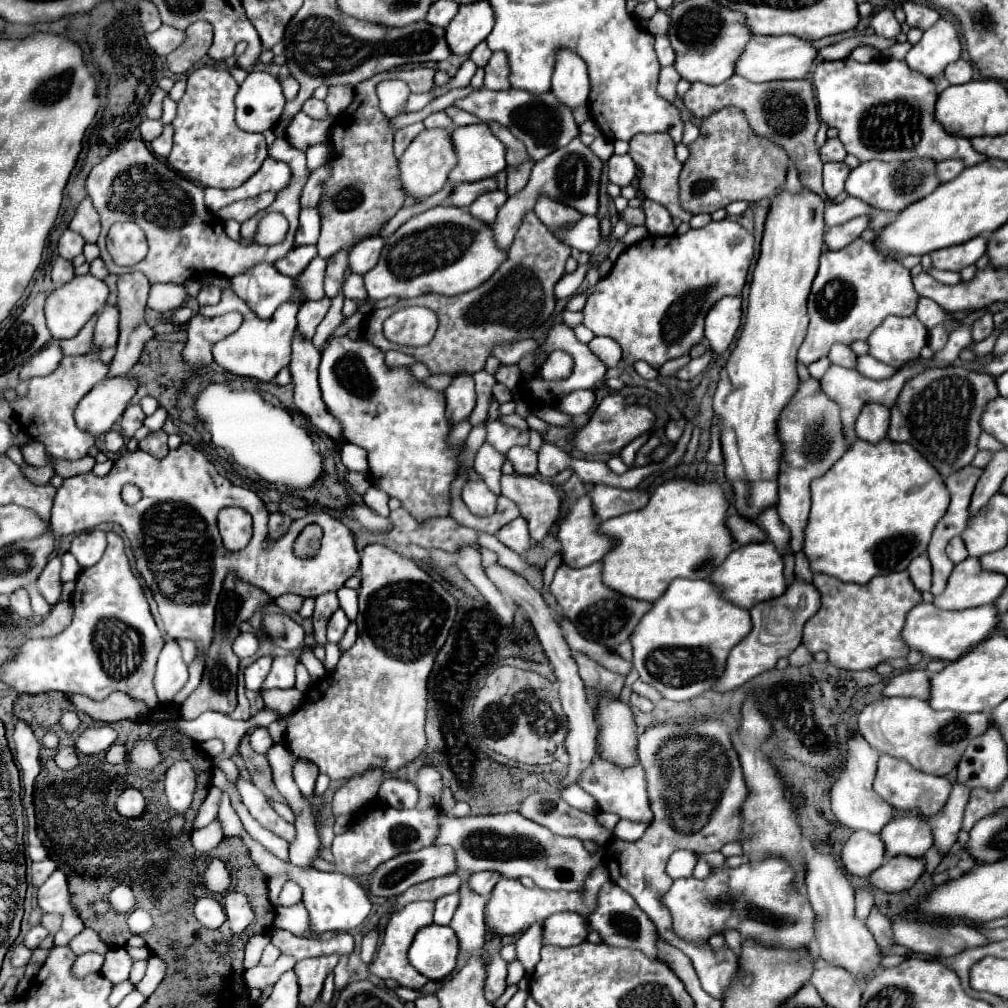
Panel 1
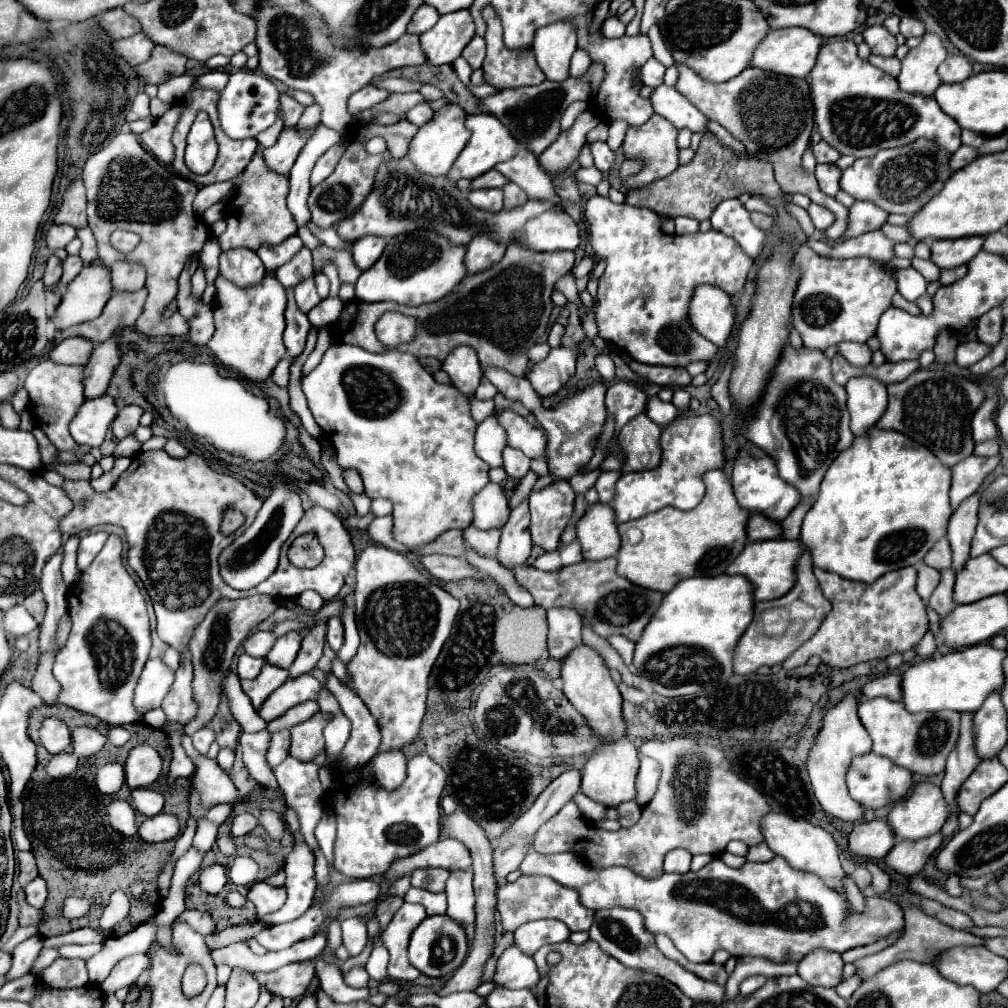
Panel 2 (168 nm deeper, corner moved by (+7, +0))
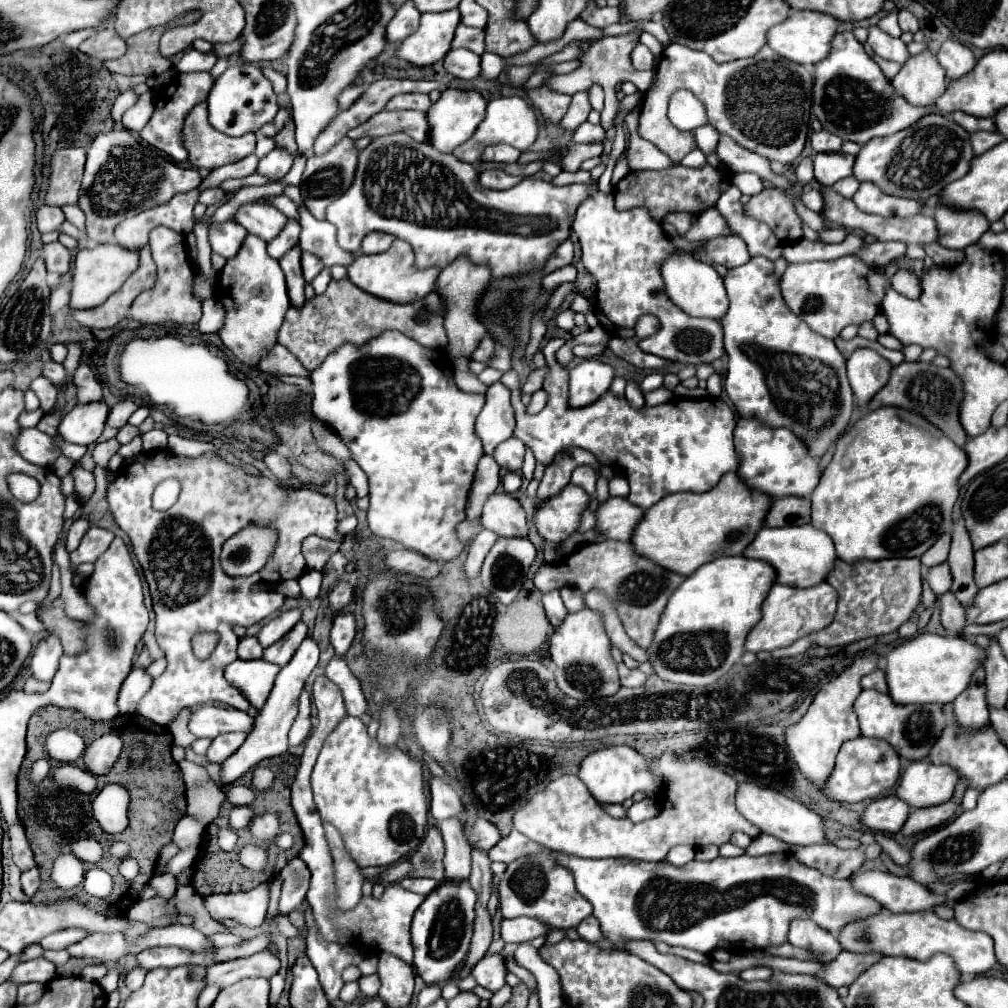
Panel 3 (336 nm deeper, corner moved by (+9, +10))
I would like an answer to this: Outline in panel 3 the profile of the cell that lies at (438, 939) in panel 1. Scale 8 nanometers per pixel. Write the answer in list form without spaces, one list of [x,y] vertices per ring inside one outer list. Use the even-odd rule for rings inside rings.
[[[446,880],[436,888],[436,892],[430,892],[428,898],[418,906],[414,920],[412,920],[412,944],[414,944],[414,966],[420,974],[420,978],[426,984],[442,984],[448,982],[454,974],[456,968],[464,962],[472,938],[472,928],[474,928],[474,904],[476,896],[474,890],[470,888],[470,882],[466,884],[446,884]]]

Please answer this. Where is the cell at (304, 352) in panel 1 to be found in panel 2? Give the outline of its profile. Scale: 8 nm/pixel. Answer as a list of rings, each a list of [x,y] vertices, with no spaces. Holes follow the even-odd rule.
[[[288,290],[288,308],[286,308],[286,330],[284,330],[284,346],[286,356],[294,362],[306,344],[306,334],[310,330],[310,320],[304,316],[296,302],[294,302],[294,290]]]

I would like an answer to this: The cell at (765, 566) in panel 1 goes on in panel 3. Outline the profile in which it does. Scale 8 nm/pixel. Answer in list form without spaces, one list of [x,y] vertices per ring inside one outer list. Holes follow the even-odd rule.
[[[812,524],[806,526],[786,526],[786,528],[762,528],[756,540],[744,550],[746,558],[760,558],[776,568],[776,582],[796,588],[810,588],[820,584],[834,568],[836,550],[830,536]]]

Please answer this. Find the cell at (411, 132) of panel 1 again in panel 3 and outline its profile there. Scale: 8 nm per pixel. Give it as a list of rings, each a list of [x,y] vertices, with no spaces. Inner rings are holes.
[[[382,110],[374,114],[368,122],[360,124],[358,128],[352,128],[348,132],[348,138],[358,140],[362,136],[384,136],[384,134],[396,134],[396,132],[406,132],[414,140],[424,142],[428,140],[428,116],[426,112],[418,110],[400,110],[400,112],[388,112]]]

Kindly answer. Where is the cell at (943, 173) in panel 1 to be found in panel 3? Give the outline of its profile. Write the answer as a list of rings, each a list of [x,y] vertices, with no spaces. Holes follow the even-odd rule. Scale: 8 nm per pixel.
[[[980,130],[980,132],[974,132],[970,136],[970,142],[972,142],[972,148],[974,148],[976,156],[982,154],[982,152],[986,152],[986,150],[990,150],[990,148],[994,148],[1002,140],[1004,140],[1004,136],[998,134],[998,132],[982,132]]]

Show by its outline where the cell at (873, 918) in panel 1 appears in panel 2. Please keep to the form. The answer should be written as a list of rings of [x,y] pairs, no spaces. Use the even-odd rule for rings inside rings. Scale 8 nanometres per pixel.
[[[846,876],[846,892],[848,892],[848,902],[852,904],[852,908],[854,908],[854,910],[864,910],[866,896],[856,888],[856,884],[852,882],[850,876]]]

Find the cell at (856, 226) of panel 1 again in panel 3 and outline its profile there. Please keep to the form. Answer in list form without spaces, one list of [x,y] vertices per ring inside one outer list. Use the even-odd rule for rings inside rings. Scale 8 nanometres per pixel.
[[[860,184],[852,196],[854,204],[866,214],[878,214],[884,218],[914,216],[922,212],[922,200],[902,200],[898,196],[886,196],[876,184]]]

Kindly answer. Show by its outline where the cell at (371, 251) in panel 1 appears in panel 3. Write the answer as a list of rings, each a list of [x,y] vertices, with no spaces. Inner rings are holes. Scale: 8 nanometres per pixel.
[[[370,232],[364,242],[362,242],[362,252],[364,254],[378,254],[384,252],[386,248],[390,248],[390,244],[394,242],[392,234],[384,234],[384,232]]]

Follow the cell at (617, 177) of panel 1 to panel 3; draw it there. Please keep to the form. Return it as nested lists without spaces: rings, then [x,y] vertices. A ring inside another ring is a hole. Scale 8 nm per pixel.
[[[582,122],[576,132],[574,132],[574,142],[576,144],[592,144],[592,142],[604,142],[604,128],[602,126],[594,126],[590,122]]]

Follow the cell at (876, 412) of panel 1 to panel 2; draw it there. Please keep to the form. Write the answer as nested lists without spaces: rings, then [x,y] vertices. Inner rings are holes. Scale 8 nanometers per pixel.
[[[852,378],[846,386],[850,430],[864,436],[886,410],[886,386],[874,378]]]

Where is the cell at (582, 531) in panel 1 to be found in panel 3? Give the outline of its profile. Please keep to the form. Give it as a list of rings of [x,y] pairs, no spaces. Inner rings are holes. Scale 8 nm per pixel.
[[[608,498],[596,512],[596,528],[612,540],[630,540],[642,516],[644,510],[626,498]]]

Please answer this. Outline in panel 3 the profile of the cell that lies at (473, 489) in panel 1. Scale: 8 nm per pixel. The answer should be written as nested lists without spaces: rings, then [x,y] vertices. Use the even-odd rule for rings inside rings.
[[[492,494],[482,510],[482,526],[500,538],[528,536],[528,520],[520,502],[508,494]]]

